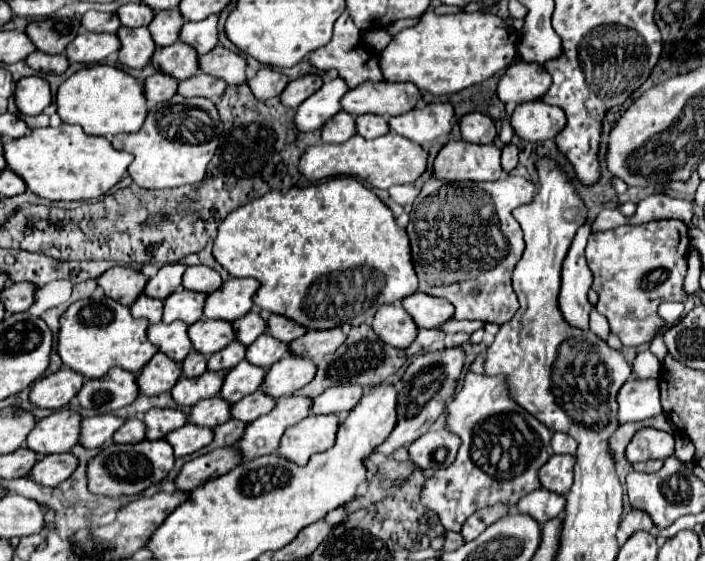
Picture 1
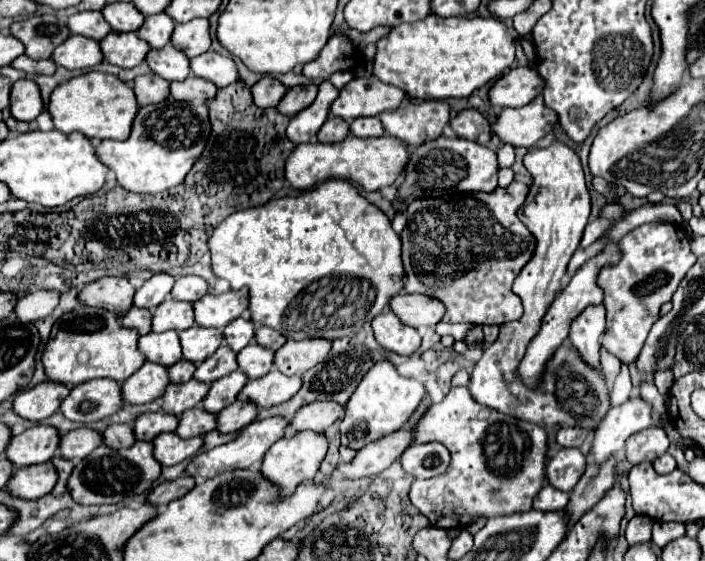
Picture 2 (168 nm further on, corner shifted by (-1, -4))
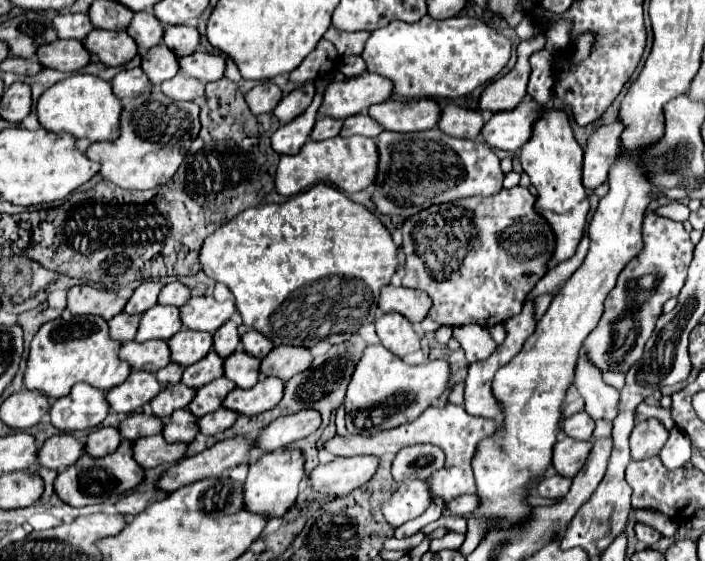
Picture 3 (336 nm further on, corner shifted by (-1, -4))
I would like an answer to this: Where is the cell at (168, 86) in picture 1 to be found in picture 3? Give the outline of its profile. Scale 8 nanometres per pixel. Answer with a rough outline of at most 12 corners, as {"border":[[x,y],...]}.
{"border":[[141,67],[121,71],[113,81],[119,99],[149,93],[153,85]]}

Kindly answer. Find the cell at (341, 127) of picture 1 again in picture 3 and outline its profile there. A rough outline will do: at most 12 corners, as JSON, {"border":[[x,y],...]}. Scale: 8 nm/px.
{"border":[[317,119],[311,139],[325,141],[337,137],[343,127],[341,119]]}

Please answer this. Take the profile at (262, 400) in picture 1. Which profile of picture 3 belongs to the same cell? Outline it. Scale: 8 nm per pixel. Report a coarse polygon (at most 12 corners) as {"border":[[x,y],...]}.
{"border":[[225,407],[199,419],[203,435],[217,435],[237,421]]}

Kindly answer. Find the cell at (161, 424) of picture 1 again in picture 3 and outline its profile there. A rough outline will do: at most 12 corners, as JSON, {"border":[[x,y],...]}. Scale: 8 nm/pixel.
{"border":[[131,413],[121,437],[137,441],[161,433],[163,421],[153,413]]}

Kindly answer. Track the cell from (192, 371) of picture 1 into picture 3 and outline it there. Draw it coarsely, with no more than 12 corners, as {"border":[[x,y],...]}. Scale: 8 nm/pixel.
{"border":[[169,363],[155,375],[161,387],[181,381],[183,367]]}

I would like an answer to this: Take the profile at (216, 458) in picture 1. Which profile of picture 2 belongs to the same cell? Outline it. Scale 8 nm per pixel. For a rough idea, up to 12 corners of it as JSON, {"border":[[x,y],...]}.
{"border":[[183,475],[161,483],[147,493],[147,503],[165,507],[185,495],[195,479]]}

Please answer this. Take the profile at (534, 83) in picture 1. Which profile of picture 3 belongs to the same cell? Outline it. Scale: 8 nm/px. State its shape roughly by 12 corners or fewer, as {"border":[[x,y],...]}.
{"border":[[537,33],[517,47],[517,65],[489,83],[479,109],[515,109],[527,95],[530,56],[545,48]]}

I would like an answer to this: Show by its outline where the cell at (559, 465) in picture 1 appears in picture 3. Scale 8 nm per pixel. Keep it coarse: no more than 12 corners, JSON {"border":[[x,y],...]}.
{"border":[[563,437],[553,447],[557,475],[573,479],[593,443]]}

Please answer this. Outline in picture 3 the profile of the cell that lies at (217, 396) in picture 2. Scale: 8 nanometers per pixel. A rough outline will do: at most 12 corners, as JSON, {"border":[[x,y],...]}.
{"border":[[219,377],[197,391],[189,411],[203,417],[221,407],[237,385]]}

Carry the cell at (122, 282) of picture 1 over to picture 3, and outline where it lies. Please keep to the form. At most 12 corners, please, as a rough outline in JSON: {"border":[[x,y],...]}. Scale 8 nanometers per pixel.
{"border":[[89,285],[67,291],[73,315],[105,321],[123,311],[127,299]]}

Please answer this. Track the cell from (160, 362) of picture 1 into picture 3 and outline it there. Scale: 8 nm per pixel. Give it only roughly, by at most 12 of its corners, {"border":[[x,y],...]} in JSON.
{"border":[[133,371],[107,391],[111,409],[139,409],[161,385],[155,373]]}

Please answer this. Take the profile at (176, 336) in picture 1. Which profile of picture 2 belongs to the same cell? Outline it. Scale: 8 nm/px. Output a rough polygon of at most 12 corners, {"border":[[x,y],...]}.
{"border":[[175,331],[139,337],[145,361],[169,367],[183,357]]}

